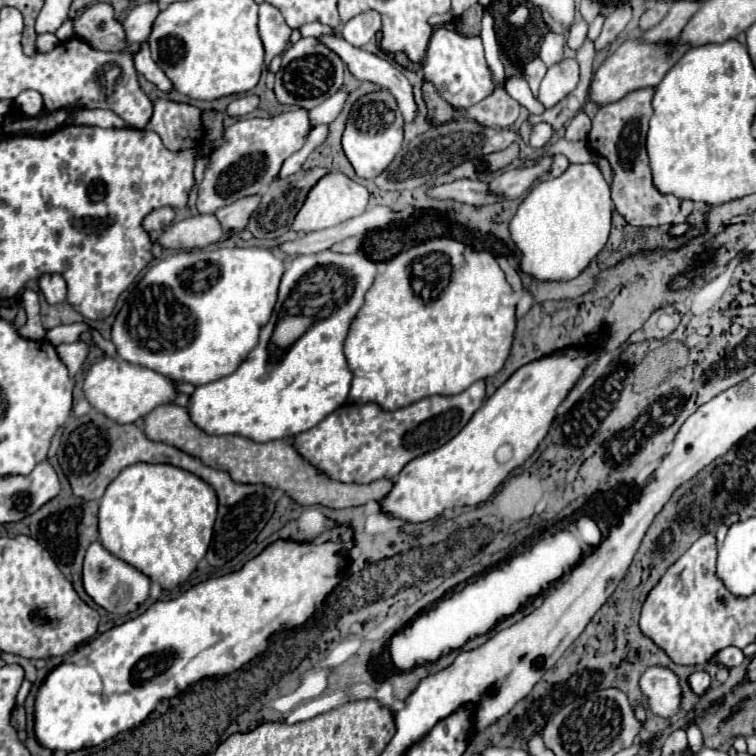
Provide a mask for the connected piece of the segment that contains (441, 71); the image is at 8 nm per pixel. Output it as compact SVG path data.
M439 26L433 30L425 60L419 68L419 74L425 82L431 82L435 86L435 92L453 108L465 110L473 104L481 102L489 94L493 94L501 84L497 84L491 78L491 70L485 60L481 36L465 36L457 32L453 26Z

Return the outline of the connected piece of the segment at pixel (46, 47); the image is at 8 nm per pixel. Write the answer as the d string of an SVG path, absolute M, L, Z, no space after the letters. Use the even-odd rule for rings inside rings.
M41 34L41 36L36 39L37 52L40 53L46 53L53 50L57 44L59 44L59 40L57 40L55 34Z

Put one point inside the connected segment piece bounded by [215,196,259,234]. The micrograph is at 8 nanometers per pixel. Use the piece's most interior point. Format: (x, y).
(233, 218)

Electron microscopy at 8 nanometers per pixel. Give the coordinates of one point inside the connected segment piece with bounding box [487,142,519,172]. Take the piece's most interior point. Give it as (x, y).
(499, 160)

